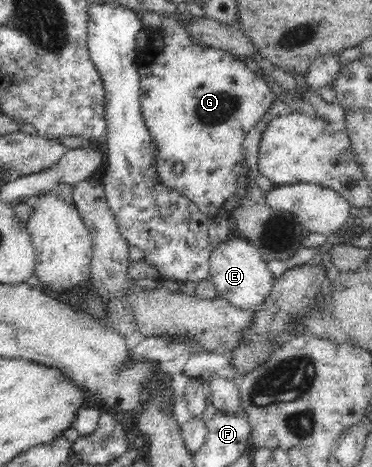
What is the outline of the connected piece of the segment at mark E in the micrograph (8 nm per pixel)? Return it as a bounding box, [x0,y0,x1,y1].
[209,235,273,310]

